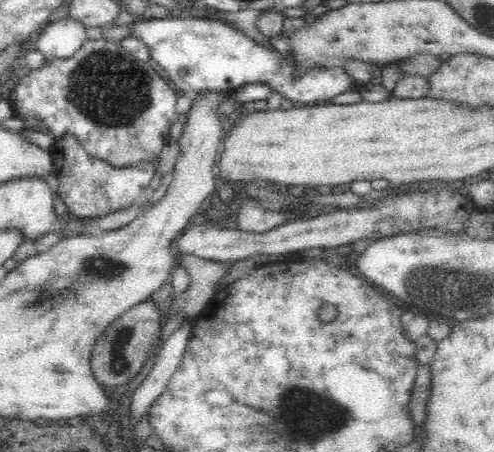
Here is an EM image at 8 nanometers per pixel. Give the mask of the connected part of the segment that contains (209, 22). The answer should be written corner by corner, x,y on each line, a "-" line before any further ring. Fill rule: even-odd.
185,16
181,19
177,17
173,18
151,18
147,21
139,21
138,23
134,23
132,26
129,26
131,29
131,36
136,37
137,39
140,39
147,47
150,53
150,56
152,59
154,59
163,69
165,69
165,73
169,75
171,78
171,81
175,84
181,92
185,92
186,90
193,90
197,93
199,92
223,92
227,93
229,91
232,91
233,89
249,85
251,83
263,83
264,85
267,85
273,92
277,92
278,94
281,94
283,96
283,99
291,100
292,102
295,103
302,103
302,104
311,104
314,102
317,103
326,103
331,101
334,97
352,91
352,87
355,85
363,85
366,86
365,84
361,84
357,82
357,80
354,80
347,72
345,72
343,67
327,67
327,69
323,69
322,67
319,67
318,65
309,65
307,69
305,69
305,73
303,75
299,76
297,79
295,79
294,75
294,69
296,68
296,61
294,61
294,57
292,55
289,56
281,56
279,52
273,48
273,46
270,44
271,48
265,48
265,46
261,46
260,44
257,44
257,42
254,42
249,38
248,36
245,35
245,33
242,33
239,31
239,29
234,29
230,25
227,25
226,23
222,23
218,20
213,20
213,19
199,19
199,18
194,18
194,17
188,17

